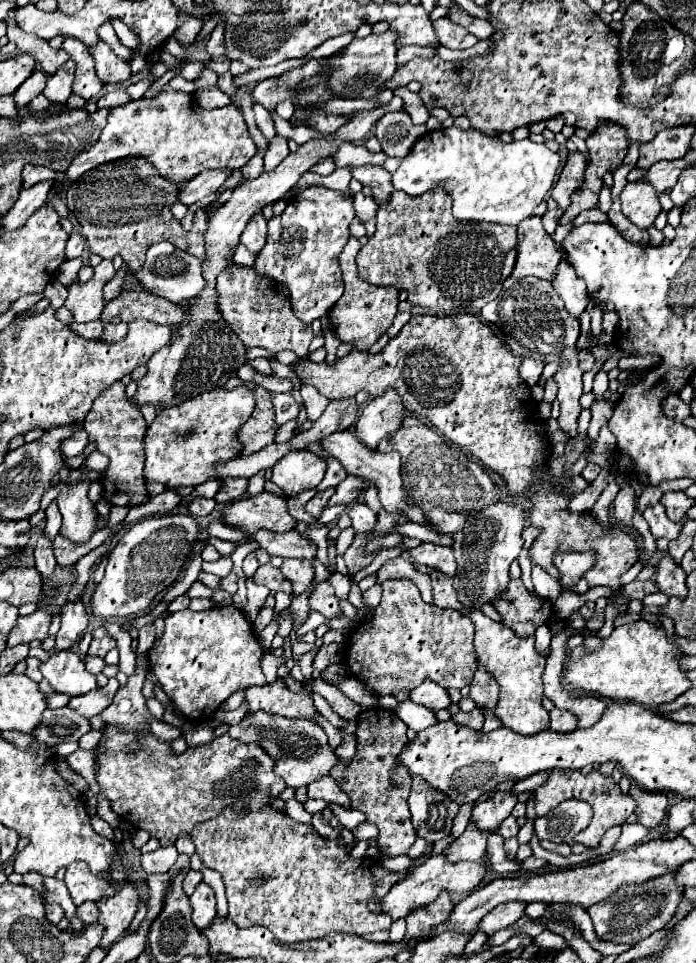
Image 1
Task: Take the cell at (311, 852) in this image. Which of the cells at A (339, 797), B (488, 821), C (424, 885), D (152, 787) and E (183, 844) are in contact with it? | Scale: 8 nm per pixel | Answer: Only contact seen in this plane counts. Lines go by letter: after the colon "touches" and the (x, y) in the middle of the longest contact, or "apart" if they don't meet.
A: apart
B: apart
C: touches (390, 888)
D: touches (233, 810)
E: touches (192, 842)

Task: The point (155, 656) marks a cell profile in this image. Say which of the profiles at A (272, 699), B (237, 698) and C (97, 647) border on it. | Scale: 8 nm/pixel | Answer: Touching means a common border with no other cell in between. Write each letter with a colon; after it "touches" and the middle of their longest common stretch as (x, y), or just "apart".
A: touches (255, 685)
B: touches (230, 695)
C: apart

